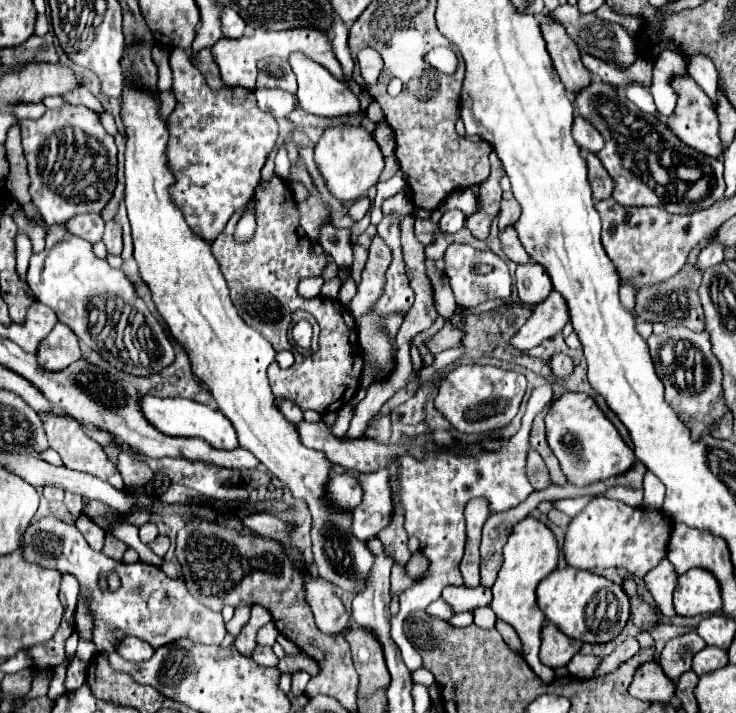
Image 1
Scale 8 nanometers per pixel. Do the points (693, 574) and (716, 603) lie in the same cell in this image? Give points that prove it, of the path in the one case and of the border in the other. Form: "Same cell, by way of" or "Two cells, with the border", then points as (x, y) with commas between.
Same cell, by way of (716, 598)

